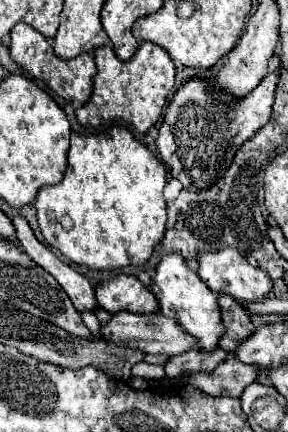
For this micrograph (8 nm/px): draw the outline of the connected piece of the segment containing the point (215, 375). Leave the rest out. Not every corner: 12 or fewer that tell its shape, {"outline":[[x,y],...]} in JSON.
{"outline":[[232,354],[212,374],[188,384],[216,396],[240,398],[258,370]]}

